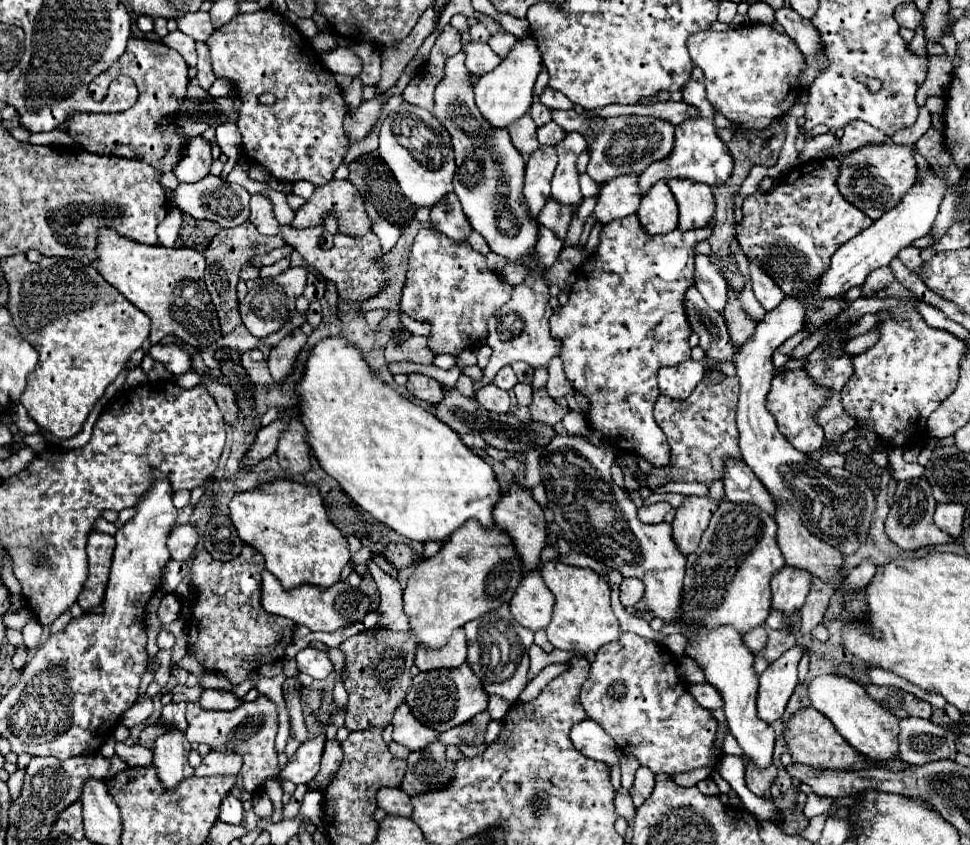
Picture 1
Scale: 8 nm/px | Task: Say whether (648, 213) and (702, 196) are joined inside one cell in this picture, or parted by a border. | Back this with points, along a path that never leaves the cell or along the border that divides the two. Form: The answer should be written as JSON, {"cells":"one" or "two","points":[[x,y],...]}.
{"cells":"two","points":[[667,182],[670,191],[674,194],[679,209],[679,221],[677,228]]}

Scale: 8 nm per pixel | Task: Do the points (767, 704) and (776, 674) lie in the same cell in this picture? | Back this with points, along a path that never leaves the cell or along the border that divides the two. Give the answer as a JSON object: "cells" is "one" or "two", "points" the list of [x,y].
{"cells":"one","points":[[774,690]]}

